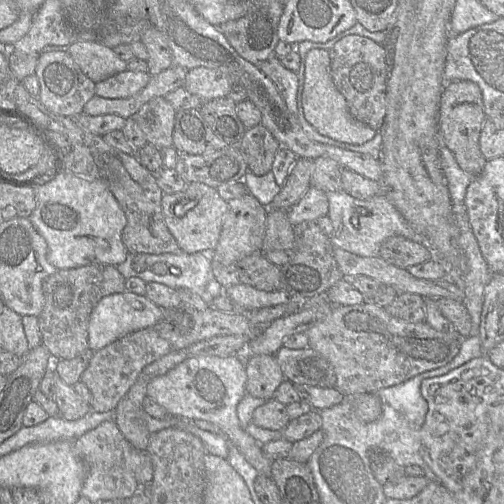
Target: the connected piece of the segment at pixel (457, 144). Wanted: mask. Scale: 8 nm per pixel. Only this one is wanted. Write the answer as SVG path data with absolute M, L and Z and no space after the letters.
M469 80L446 81L439 100L438 130L441 141L455 156L463 171L473 178L485 167L486 158L481 152L479 138L486 119L480 87Z

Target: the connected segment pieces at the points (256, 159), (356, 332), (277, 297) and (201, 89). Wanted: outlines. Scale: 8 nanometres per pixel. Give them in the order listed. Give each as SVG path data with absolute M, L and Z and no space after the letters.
M261 123L246 129L240 142L248 170L257 176L262 176L272 170L276 153L281 148L280 143Z
M371 300L358 305L334 306L330 313L305 332L309 347L320 353L333 367L336 375L335 389L346 395L376 393L432 369L446 365L459 352L461 336L450 336L431 327L426 321L411 323L393 317L384 307Z
M242 283L227 287L224 292L245 311L288 304L291 301L290 295L283 289L266 292Z
M196 67L187 72L183 87L203 102L227 96L233 84L221 71Z

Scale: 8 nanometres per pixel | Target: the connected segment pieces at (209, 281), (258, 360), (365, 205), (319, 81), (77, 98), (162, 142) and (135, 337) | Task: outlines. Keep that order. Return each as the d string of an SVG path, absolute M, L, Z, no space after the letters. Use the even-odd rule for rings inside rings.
M181 251L178 254L172 253L164 253L164 254L148 254L148 253L140 253L134 254L132 252L128 252L126 260L116 266L117 270L124 276L125 279L131 277L138 277L144 280L146 283L148 282L158 282L169 286L173 289L188 289L196 294L198 294L209 306L211 306L213 300L223 293L223 287L216 280L212 268L211 268L211 257L209 253L205 252L196 252L196 253L186 253ZM134 258L144 258L146 263L146 270L142 272L136 272L132 266ZM157 262L163 262L167 265L169 270L164 275L155 274L152 271L152 267ZM175 266L180 270L178 275L174 275L170 272L170 267Z
M274 355L250 356L246 361L246 393L266 401L273 399L284 374Z
M345 191L326 192L326 194L329 203L327 215L333 224L330 241L334 247L363 257L375 257L379 256L382 243L393 235L426 243L425 238L404 219L384 192L380 192L369 199L358 199Z
M322 48L308 51L305 59L305 82L302 95L304 116L321 134L349 144L363 144L371 140L377 131L354 119L344 96L337 89L330 68L330 54Z
M43 51L39 54L34 75L40 85L40 102L50 111L65 117L77 117L94 96L95 86L74 62L67 51Z
M156 97L145 103L133 118L145 134L147 142L164 149L173 146L176 112L165 97Z
M150 327L127 334L95 351L81 376L81 381L92 394L91 409L96 412L115 411L117 404L136 382L144 367L172 350L171 344Z

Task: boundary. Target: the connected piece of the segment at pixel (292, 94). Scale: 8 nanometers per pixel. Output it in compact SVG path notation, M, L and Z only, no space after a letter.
M276 54L261 62L258 67L267 77L273 81L282 98L284 99L288 110L297 116L297 73L284 67L280 58L277 57Z

